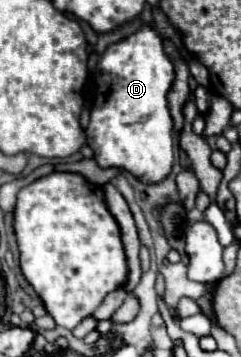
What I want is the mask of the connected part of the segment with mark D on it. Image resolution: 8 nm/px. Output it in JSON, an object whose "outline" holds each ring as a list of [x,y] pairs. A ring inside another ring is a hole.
{"outline":[[[141,26],[135,34],[109,44],[97,62],[93,76],[95,100],[87,126],[87,144],[95,152],[95,162],[101,168],[121,168],[143,182],[161,182],[173,168],[173,118],[169,114],[167,92],[175,80],[171,56],[167,56],[163,38],[153,26]]]}

